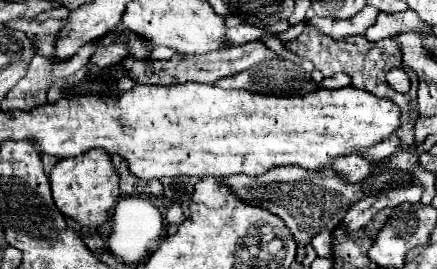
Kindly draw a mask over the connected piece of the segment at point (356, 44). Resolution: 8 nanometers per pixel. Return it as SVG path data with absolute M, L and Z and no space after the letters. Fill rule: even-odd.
M306 26L304 32L288 42L288 48L298 54L300 58L308 58L314 62L314 66L324 74L324 76L334 76L338 72L344 72L352 78L352 84L356 88L364 88L364 90L370 90L372 94L376 96L384 96L384 98L390 98L394 100L398 106L406 106L402 108L404 112L404 120L402 120L402 128L400 132L396 132L396 136L402 140L404 146L412 146L414 144L414 118L418 116L418 108L416 108L416 90L418 90L418 76L416 72L410 68L410 66L404 66L402 62L402 52L400 52L400 46L392 40L392 38L386 38L386 40L380 40L380 42L368 42L364 40L364 36L348 36L348 38L342 38L342 40L332 40L328 38L326 34L318 32L316 28L312 26ZM392 68L402 68L410 80L412 80L412 90L402 96L398 92L394 92L388 82L386 82L386 72L390 72Z

